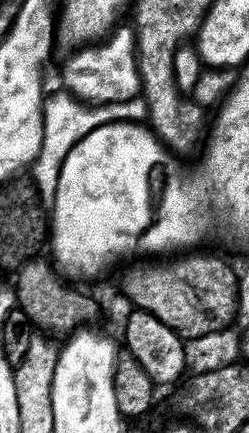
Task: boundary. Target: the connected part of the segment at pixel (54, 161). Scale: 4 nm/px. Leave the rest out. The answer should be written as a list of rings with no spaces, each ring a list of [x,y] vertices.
[[[63,93],[57,94],[56,97],[50,96],[46,100],[43,149],[38,161],[34,163],[31,173],[35,177],[33,181],[46,212],[51,213],[55,207],[62,166],[70,153],[73,152],[75,145],[81,143],[95,129],[106,123],[114,122],[116,117],[117,115],[111,107],[91,109]]]

